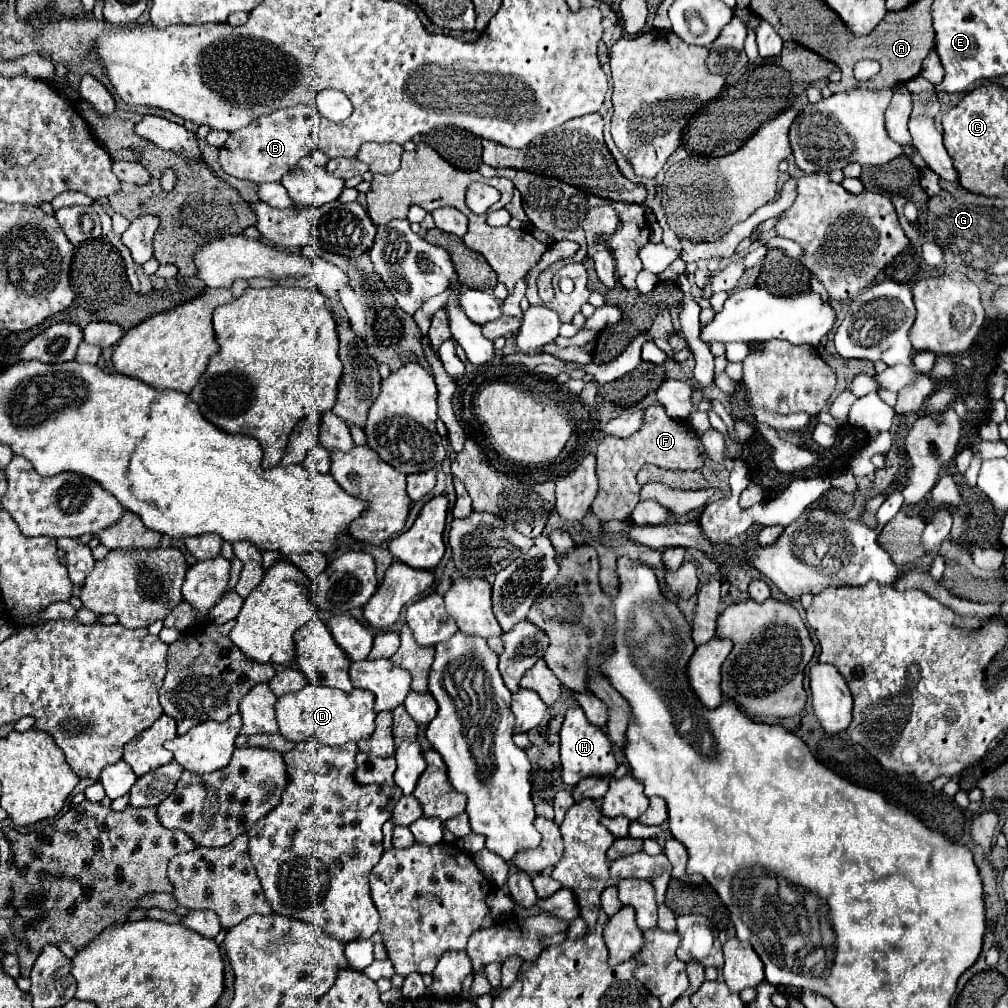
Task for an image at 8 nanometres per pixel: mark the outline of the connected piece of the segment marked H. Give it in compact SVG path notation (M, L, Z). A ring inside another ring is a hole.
M569 708L565 712L559 738L561 738L561 766L563 766L561 778L567 786L575 786L585 776L611 776L615 772L617 762L615 762L609 738L601 732L601 728L593 726L587 720L581 708Z

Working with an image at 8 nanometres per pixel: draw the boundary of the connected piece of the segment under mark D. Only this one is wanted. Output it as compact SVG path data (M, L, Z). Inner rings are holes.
M307 684L299 692L283 694L277 700L277 726L279 732L291 742L305 742L311 738L321 740L327 746L339 746L347 742L359 742L375 730L375 696L369 690L353 690L345 694L337 688Z

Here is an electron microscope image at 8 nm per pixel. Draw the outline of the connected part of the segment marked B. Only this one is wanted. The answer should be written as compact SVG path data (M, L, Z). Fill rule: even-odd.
M293 106L285 110L275 110L273 114L261 116L237 132L231 132L227 142L221 146L219 164L221 168L239 180L249 180L255 184L261 182L279 182L283 174L293 170L293 166L307 156L319 144L317 126L321 114L309 106Z

